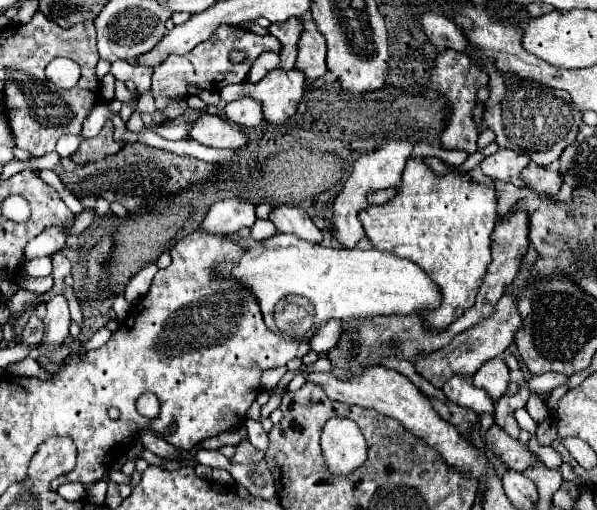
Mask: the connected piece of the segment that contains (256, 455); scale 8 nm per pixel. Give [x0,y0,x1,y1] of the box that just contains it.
[230,441,264,463]

